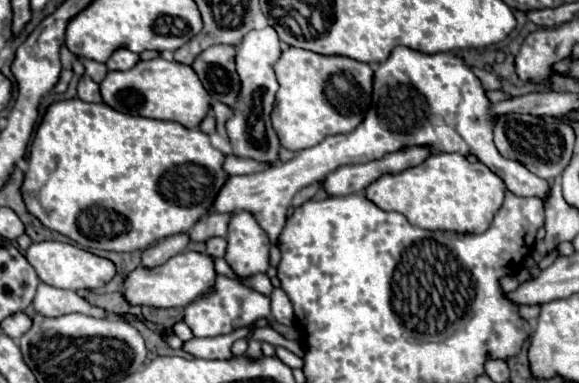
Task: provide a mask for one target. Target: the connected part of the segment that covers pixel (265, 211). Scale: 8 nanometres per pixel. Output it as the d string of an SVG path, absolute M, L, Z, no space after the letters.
M394 47L390 57L374 71L372 109L368 109L364 121L354 131L346 135L330 135L322 143L298 151L294 159L278 163L266 171L228 177L208 213L252 211L270 241L276 245L276 239L286 223L286 211L300 189L316 185L330 171L342 165L378 161L408 147L428 147L436 153L460 153L464 157L474 155L518 197L534 195L544 199L550 185L532 175L532 171L528 171L522 163L502 157L492 141L492 127L494 115L486 89L462 57L454 53L426 55L408 47Z

